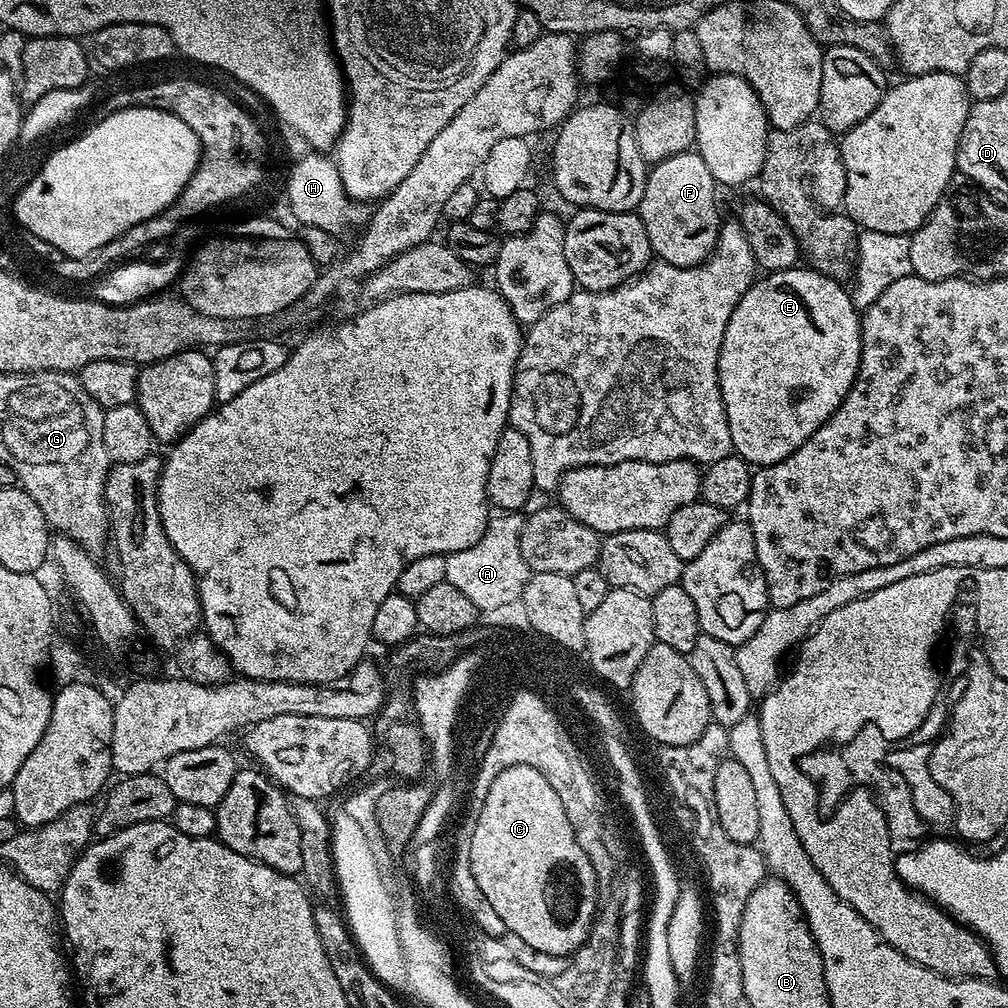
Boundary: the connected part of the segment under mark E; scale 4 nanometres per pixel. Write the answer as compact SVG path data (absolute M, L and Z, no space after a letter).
M808 266L787 268L784 272L769 272L761 275L746 290L744 297L738 302L734 314L730 314L730 322L726 326L726 334L722 338L722 350L718 358L718 374L720 375L720 393L726 410L726 422L730 426L730 438L735 455L741 456L749 466L767 466L777 464L786 459L794 450L801 448L816 431L825 424L836 407L846 398L846 394L856 381L856 372L860 368L860 321L861 313L852 304L849 289L839 280L831 280L828 276Z

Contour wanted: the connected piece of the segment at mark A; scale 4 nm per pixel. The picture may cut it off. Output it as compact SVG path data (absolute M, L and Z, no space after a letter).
M520 512L500 514L497 520L489 519L488 528L474 546L446 555L446 583L462 590L480 612L497 609L499 604L508 604L508 600L519 600L524 595L530 575L520 545L524 521Z

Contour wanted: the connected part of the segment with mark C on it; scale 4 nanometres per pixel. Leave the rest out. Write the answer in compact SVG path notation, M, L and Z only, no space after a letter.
M515 765L502 770L502 774L494 779L474 828L470 866L479 889L493 906L503 927L532 946L534 952L544 952L549 958L564 958L583 946L589 938L598 913L595 868L576 841L556 788L538 769Z

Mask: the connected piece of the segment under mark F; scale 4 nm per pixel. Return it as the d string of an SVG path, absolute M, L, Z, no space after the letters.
M699 151L674 154L659 164L651 165L638 215L646 226L653 253L663 263L695 268L711 256L720 238L722 223L720 208L716 205L716 191L716 179L710 174Z

